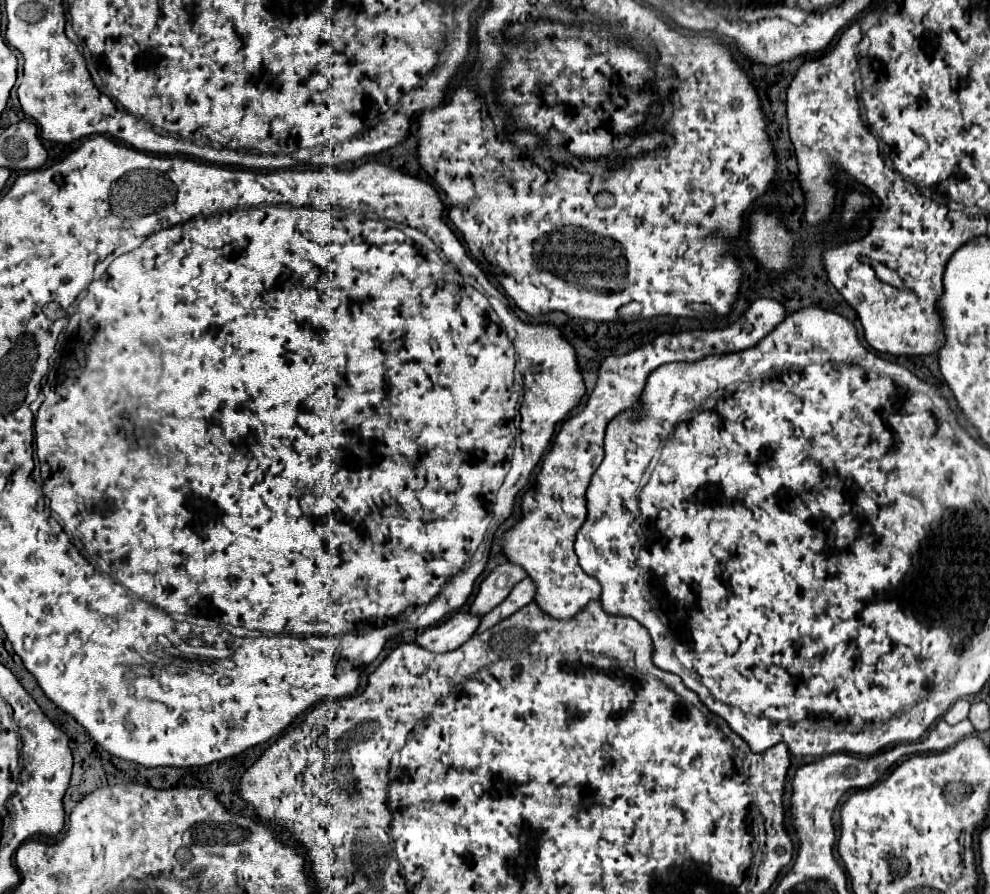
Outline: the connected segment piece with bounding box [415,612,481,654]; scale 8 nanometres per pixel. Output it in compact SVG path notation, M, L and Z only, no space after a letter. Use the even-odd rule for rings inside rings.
M457 612L447 622L427 628L415 638L415 644L429 652L451 652L465 644L477 630L481 618L471 612Z

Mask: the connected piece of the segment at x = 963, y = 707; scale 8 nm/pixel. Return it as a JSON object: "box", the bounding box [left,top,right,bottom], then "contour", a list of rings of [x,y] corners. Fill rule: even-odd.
{"box":[943,700,971,724],"contour":[[[957,700],[957,702],[947,710],[947,714],[943,716],[943,720],[949,722],[949,724],[957,724],[957,722],[965,720],[967,714],[969,714],[969,706],[971,706],[971,704],[969,704],[967,700]]]}

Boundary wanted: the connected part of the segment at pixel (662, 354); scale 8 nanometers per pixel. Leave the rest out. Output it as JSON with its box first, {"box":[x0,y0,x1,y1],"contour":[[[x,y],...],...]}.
{"box":[501,298,787,620],"contour":[[[761,298],[755,300],[749,306],[749,310],[727,328],[659,336],[653,342],[629,354],[607,356],[599,362],[597,384],[589,394],[585,408],[563,422],[551,450],[547,452],[541,464],[533,490],[527,490],[521,498],[519,522],[513,524],[501,540],[501,554],[507,558],[507,562],[521,566],[533,580],[533,602],[545,614],[557,620],[571,620],[591,600],[599,600],[601,596],[599,582],[579,568],[573,544],[575,534],[579,532],[587,516],[587,486],[591,482],[591,476],[603,462],[603,438],[607,424],[625,410],[641,408],[641,392],[645,388],[647,376],[659,366],[669,362],[697,362],[707,356],[721,356],[747,350],[755,346],[759,340],[763,340],[771,330],[775,330],[785,320],[785,316],[787,312],[781,302]]]}

